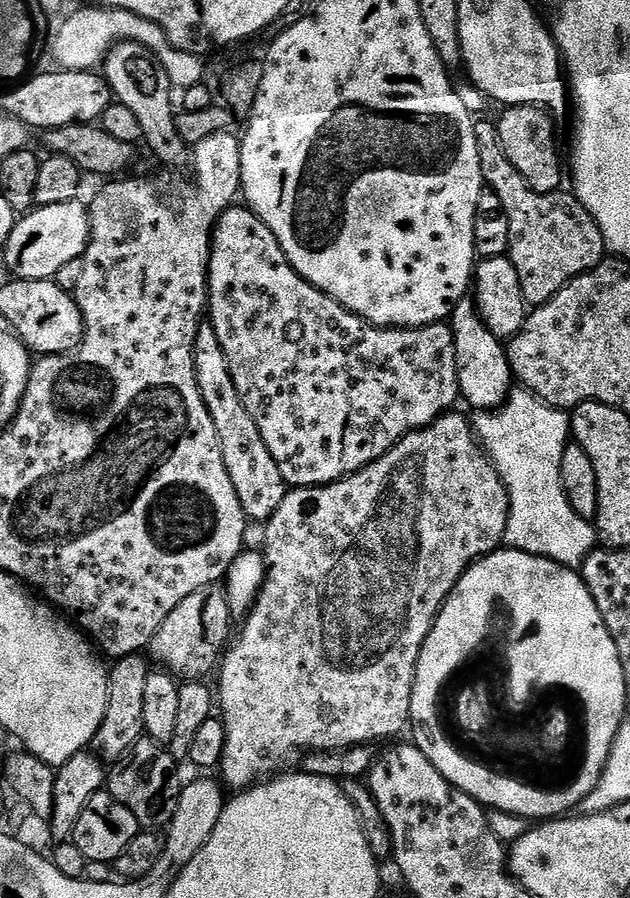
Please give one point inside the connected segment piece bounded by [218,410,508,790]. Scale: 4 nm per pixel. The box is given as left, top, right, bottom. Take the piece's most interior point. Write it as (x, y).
(356, 572)

